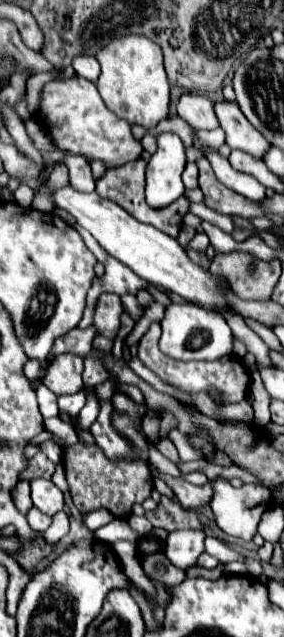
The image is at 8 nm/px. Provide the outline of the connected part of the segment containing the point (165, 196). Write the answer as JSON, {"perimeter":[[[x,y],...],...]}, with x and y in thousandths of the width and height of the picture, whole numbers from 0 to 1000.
{"perimeter":[[[563,210],[556,235],[514,267],[514,317],[535,327],[585,327],[648,305],[641,267],[655,261],[648,226],[620,210]]]}

